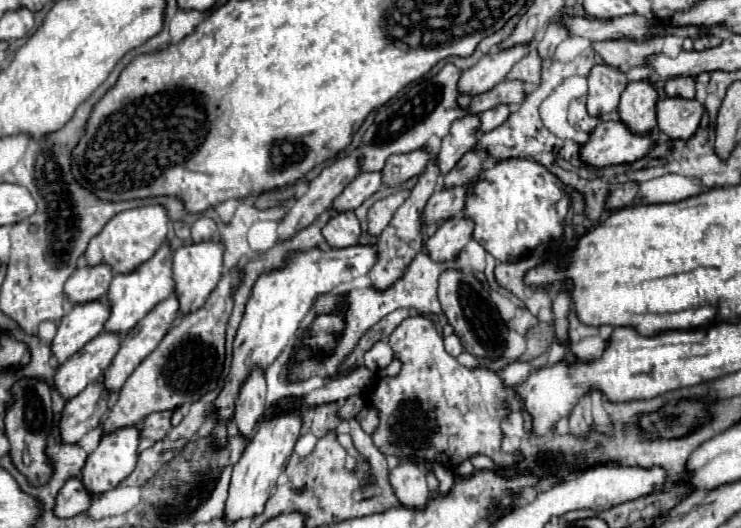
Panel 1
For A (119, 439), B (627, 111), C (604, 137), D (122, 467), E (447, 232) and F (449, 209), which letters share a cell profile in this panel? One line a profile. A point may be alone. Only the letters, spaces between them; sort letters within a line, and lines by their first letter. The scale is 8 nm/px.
A D
B
C
E
F

